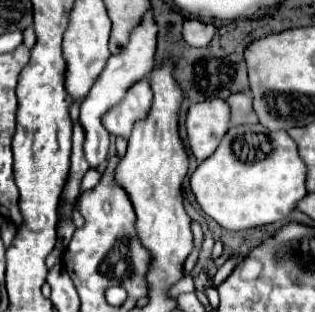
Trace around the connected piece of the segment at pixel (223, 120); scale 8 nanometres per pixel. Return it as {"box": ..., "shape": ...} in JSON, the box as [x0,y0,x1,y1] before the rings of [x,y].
{"box":[187,98,231,162],"shape":[[[221,98],[193,104],[187,112],[189,148],[201,162],[209,158],[231,128],[229,104]]]}

